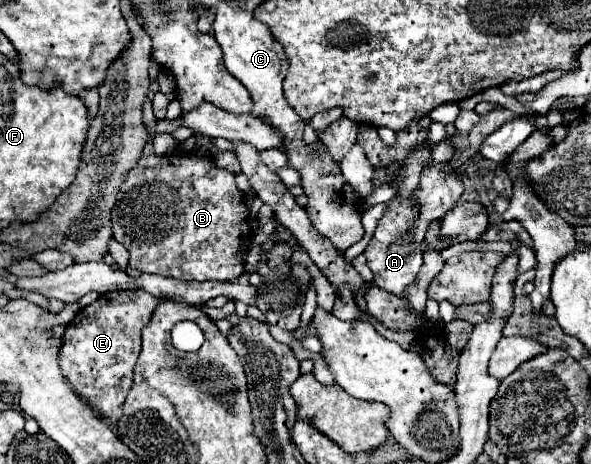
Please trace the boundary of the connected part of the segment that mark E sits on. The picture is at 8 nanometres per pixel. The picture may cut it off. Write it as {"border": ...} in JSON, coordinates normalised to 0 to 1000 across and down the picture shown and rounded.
{"border":[[[184,627],[140,662],[110,705],[100,791],[127,847],[181,912],[198,912],[225,825],[228,778],[239,761],[239,709],[252,696],[266,644],[249,627]]]}

